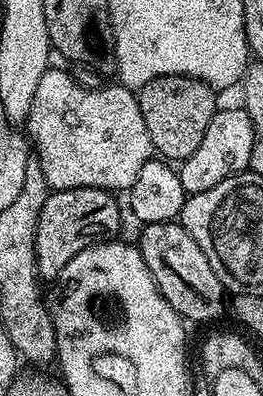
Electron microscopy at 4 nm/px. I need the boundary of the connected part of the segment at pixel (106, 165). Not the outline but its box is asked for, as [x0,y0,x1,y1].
[26,68,153,192]

